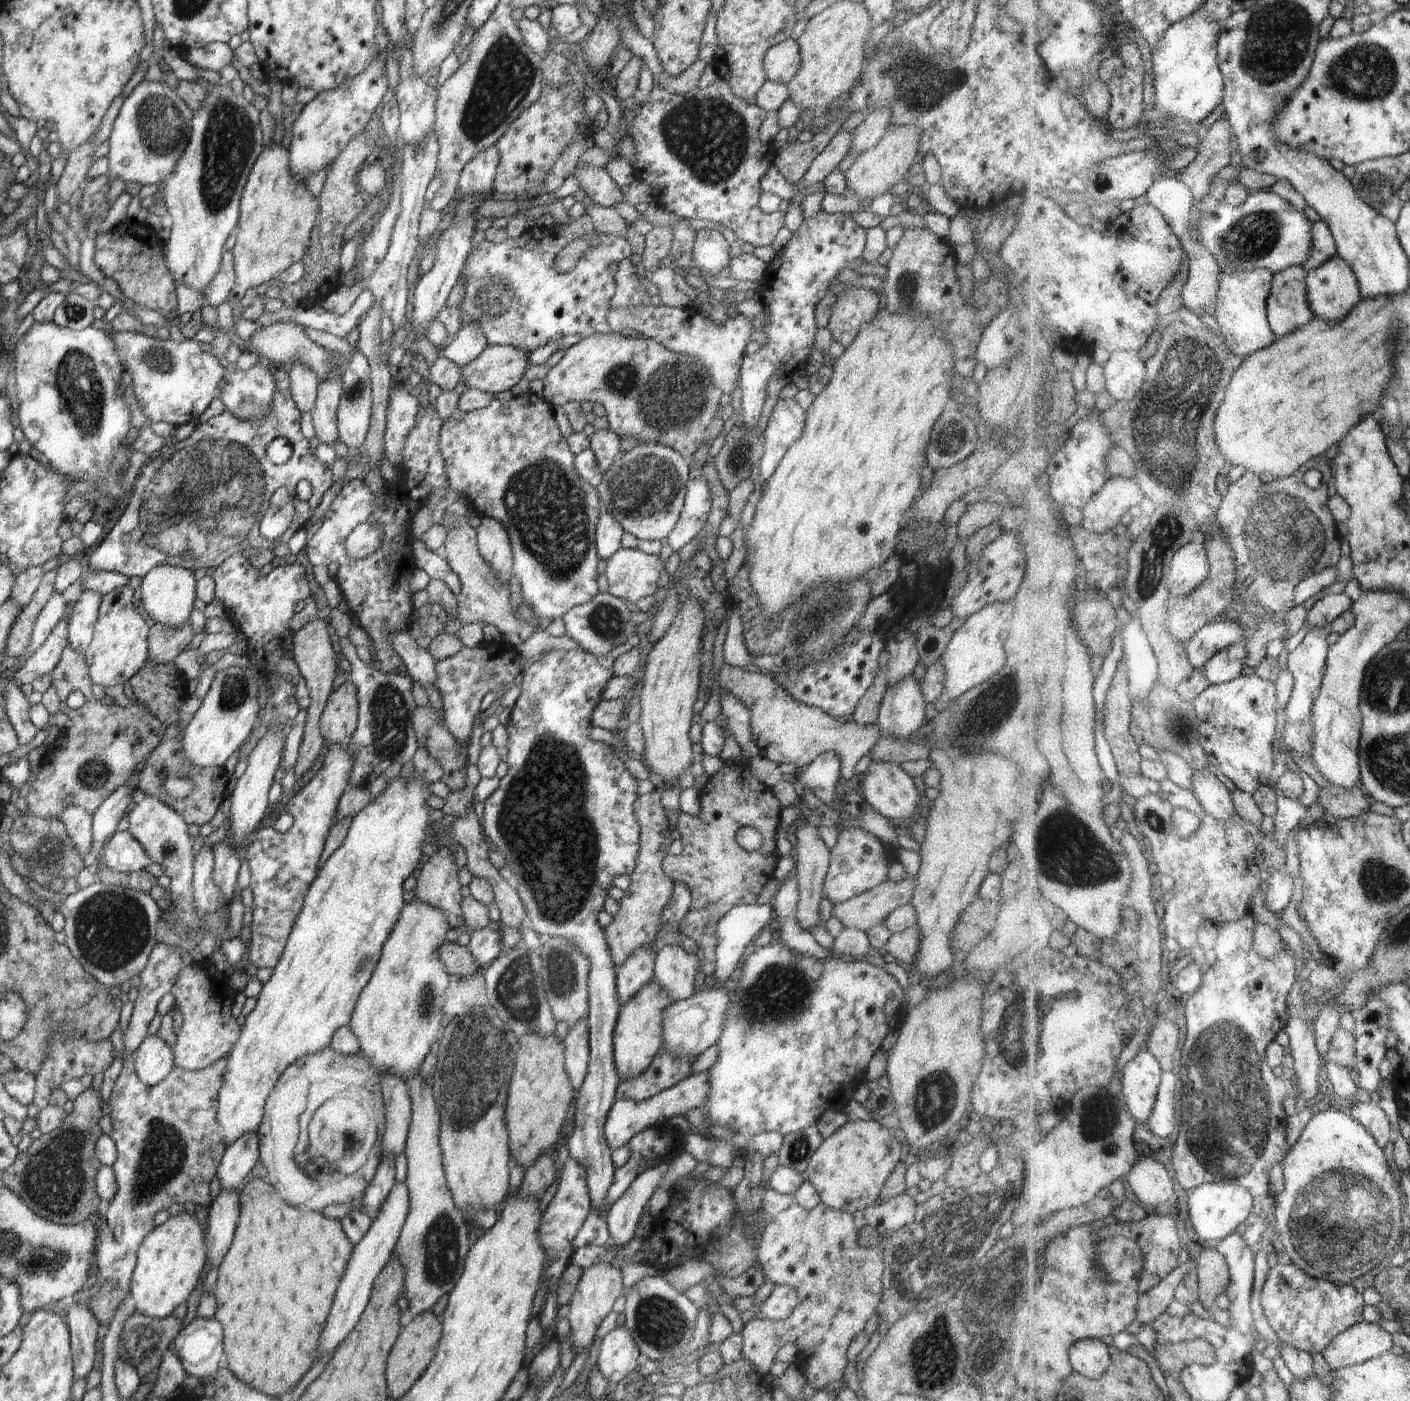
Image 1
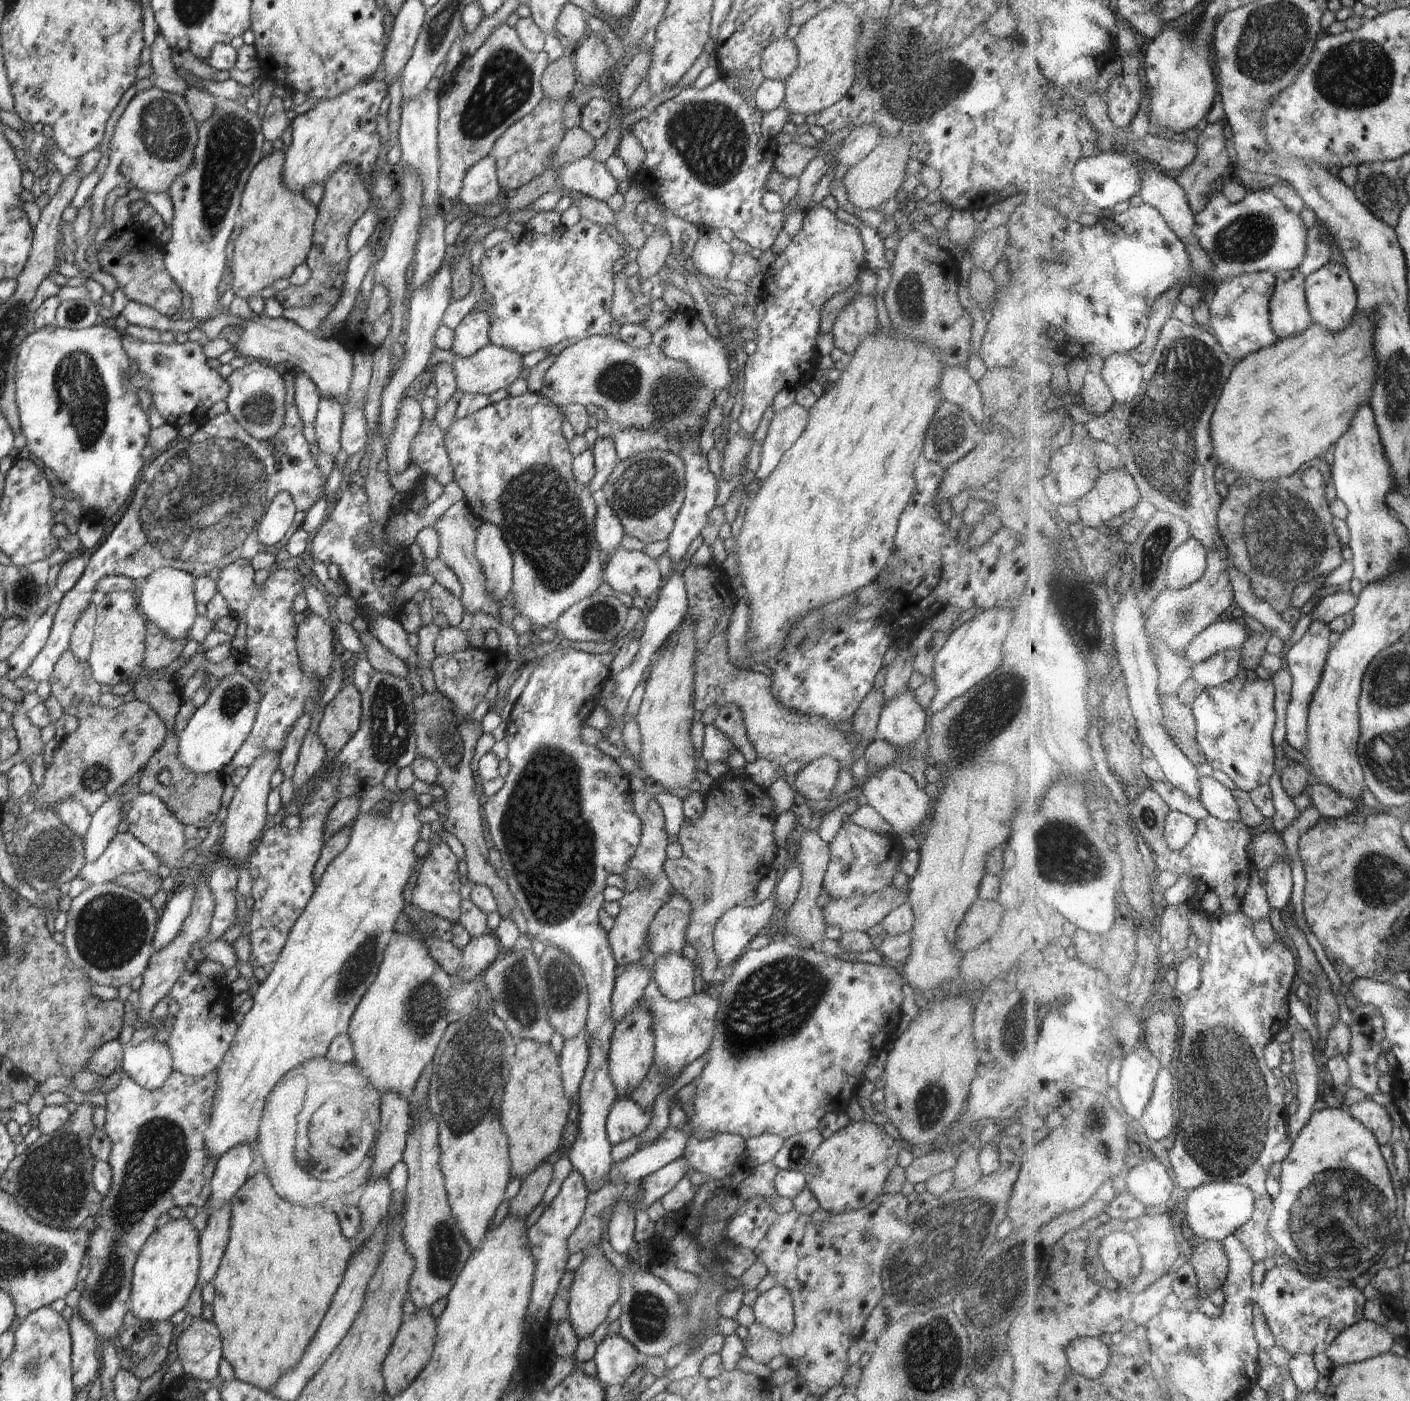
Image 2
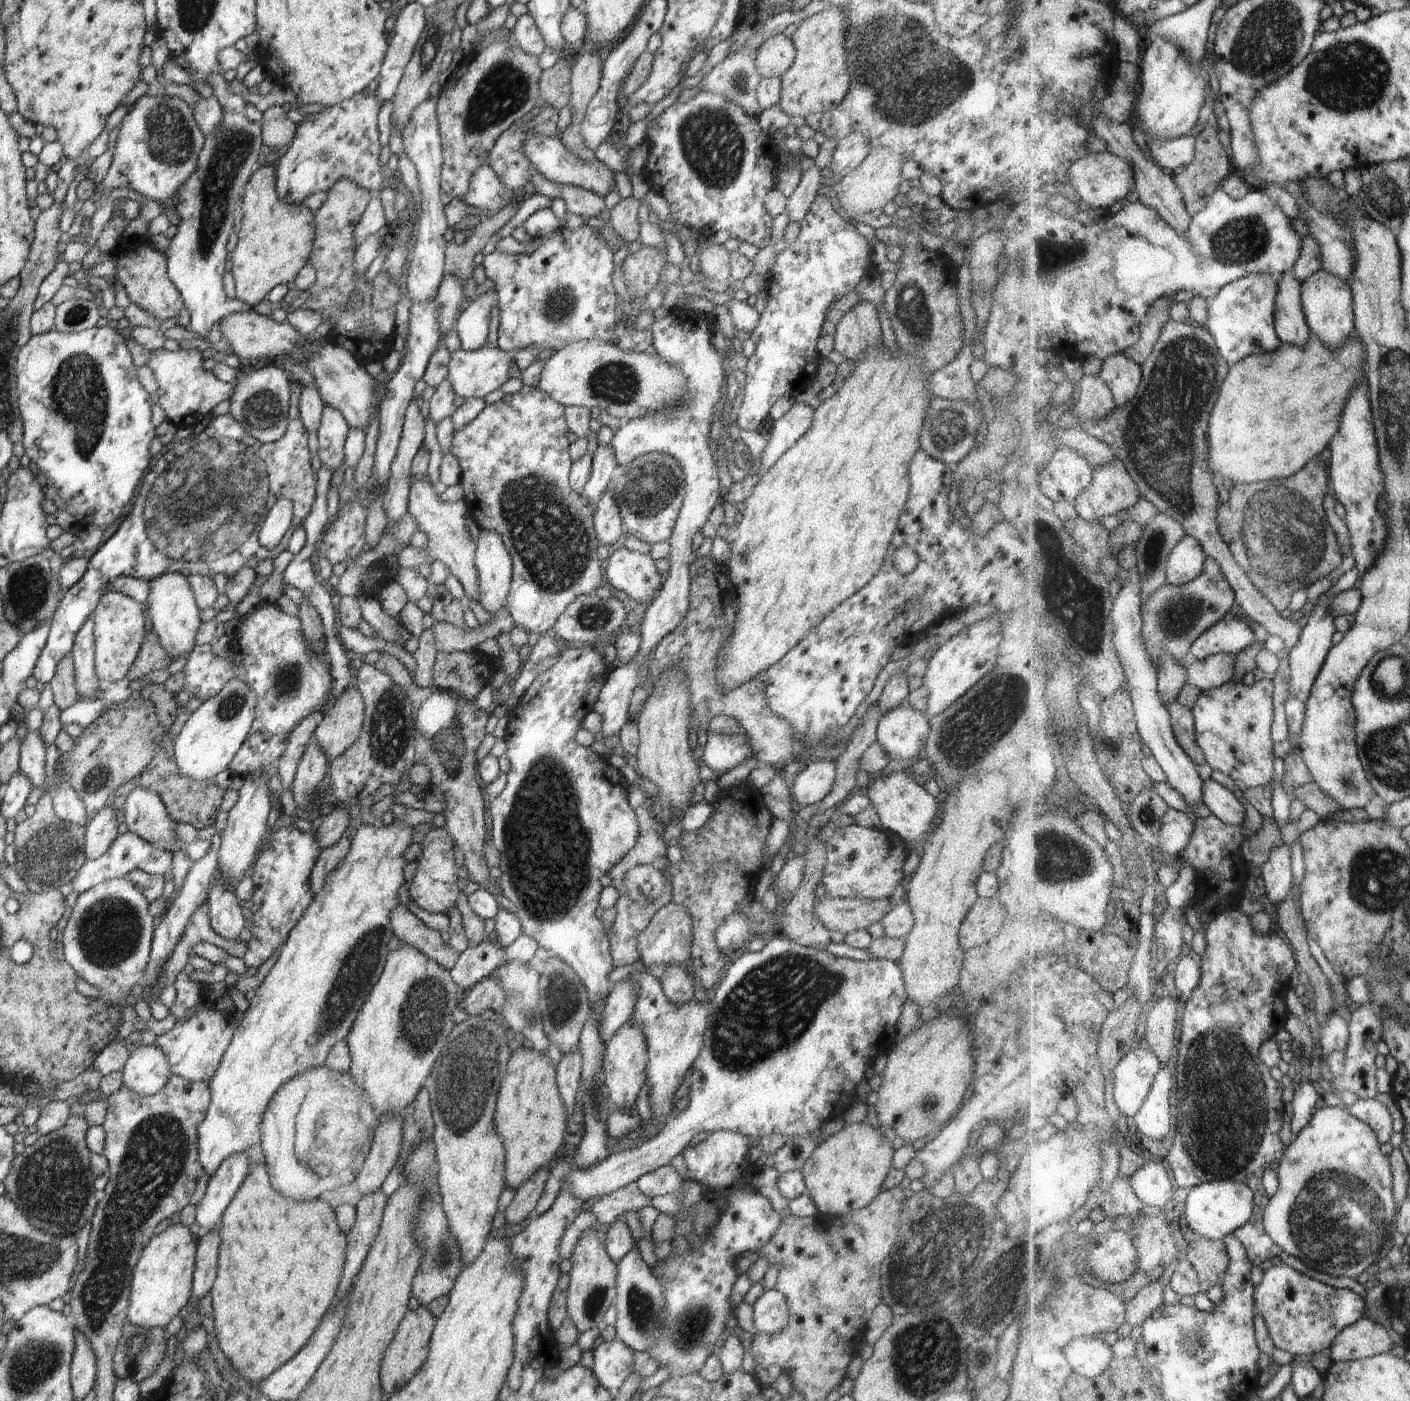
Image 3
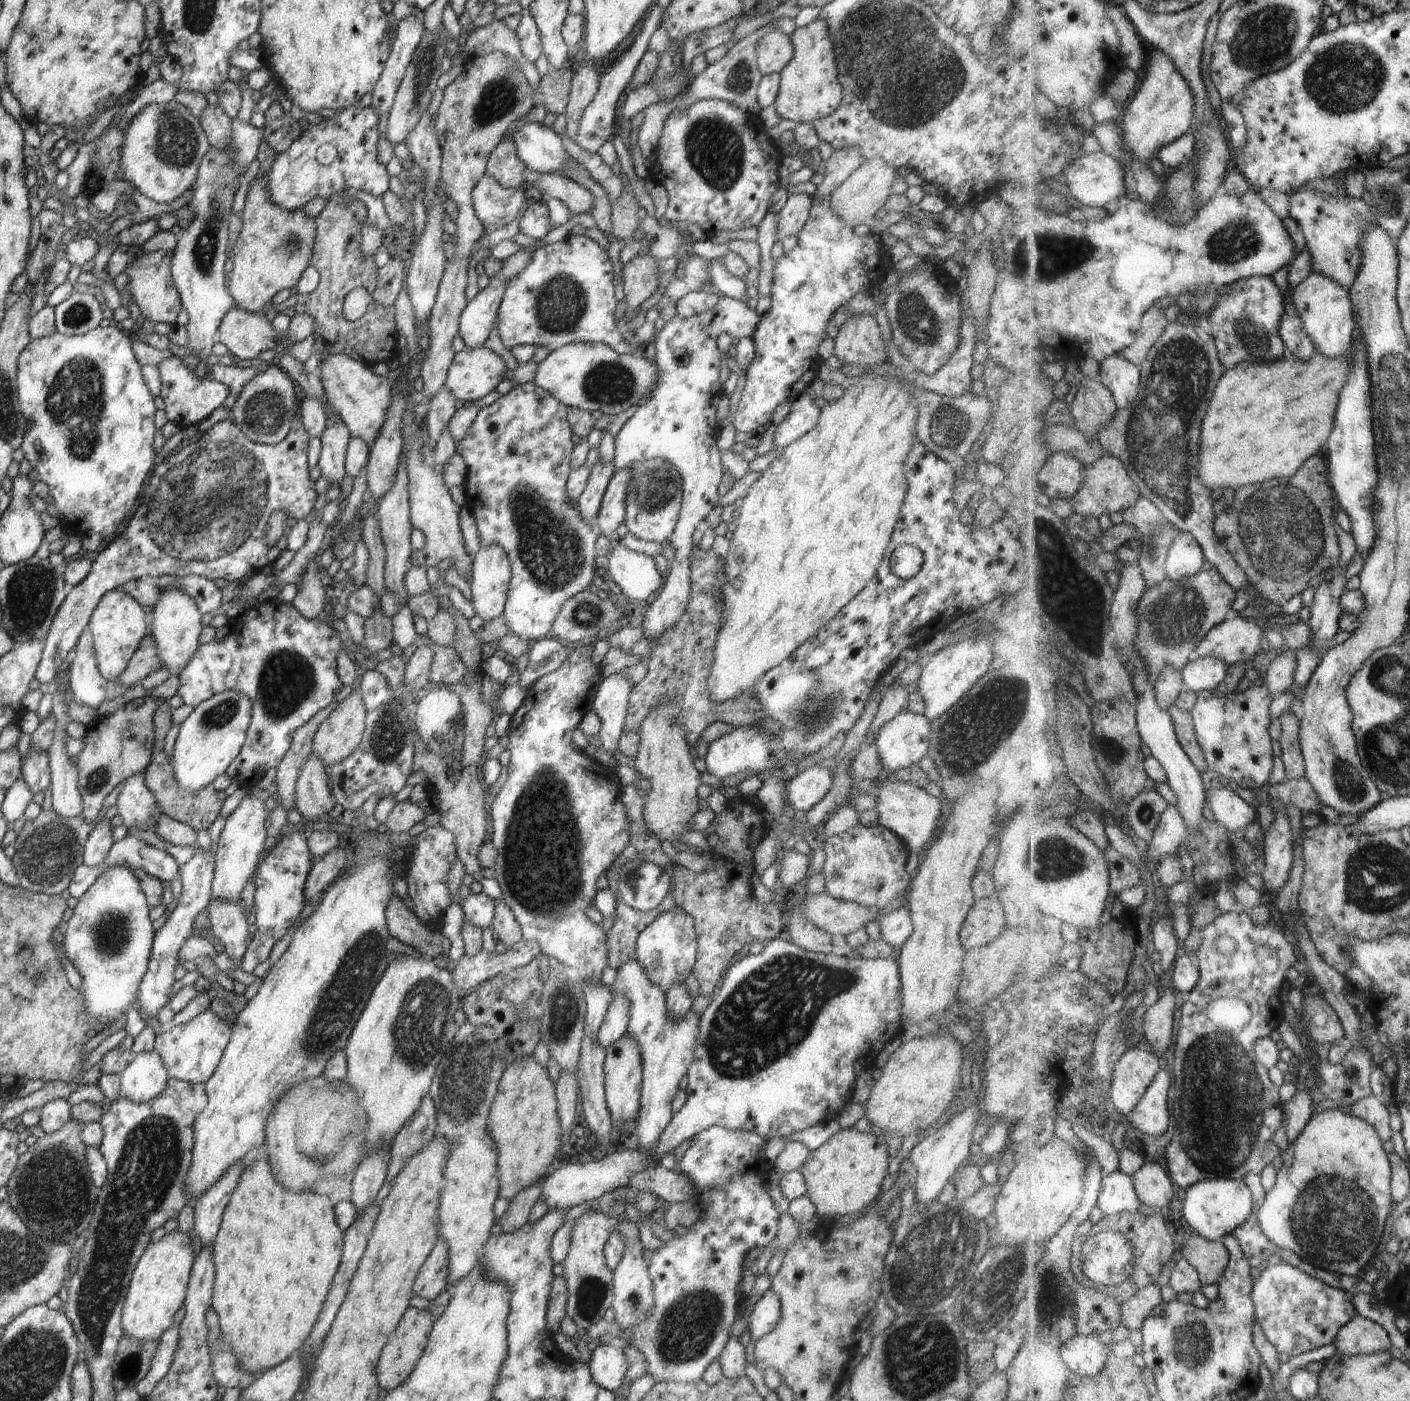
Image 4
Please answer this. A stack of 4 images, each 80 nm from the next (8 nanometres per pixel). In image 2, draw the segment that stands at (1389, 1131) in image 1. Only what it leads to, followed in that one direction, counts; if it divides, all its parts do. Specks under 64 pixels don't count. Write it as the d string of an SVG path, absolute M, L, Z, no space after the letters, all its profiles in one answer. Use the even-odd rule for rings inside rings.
M1367 1097L1363 1101L1355 1102L1350 1107L1350 1112L1376 1133L1381 1145L1388 1144L1392 1140L1394 1120L1390 1112L1376 1100Z

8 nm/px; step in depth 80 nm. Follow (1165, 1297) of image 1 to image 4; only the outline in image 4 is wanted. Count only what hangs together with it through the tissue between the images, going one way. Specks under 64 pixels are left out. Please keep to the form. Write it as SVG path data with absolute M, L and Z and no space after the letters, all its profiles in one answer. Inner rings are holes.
M1157 1283L1148 1285L1139 1295L1133 1296L1123 1305L1123 1324L1130 1330L1138 1330L1157 1306L1164 1302L1162 1287Z

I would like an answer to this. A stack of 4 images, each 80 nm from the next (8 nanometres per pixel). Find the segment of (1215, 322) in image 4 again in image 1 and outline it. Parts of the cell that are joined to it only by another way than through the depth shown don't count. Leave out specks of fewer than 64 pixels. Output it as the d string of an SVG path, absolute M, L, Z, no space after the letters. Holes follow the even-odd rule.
M1236 269L1223 273L1216 318L1220 324L1219 332L1224 334L1236 354L1245 357L1254 355L1259 350L1271 347L1278 338L1269 319L1269 299L1274 282L1275 273L1270 269Z

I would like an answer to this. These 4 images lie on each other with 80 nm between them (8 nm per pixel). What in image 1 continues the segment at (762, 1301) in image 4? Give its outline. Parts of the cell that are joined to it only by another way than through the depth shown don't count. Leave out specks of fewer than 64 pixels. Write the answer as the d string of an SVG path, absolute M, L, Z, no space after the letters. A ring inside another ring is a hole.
M774 1283L772 1293L758 1307L758 1317L771 1321L786 1320L798 1304L797 1292L792 1285Z

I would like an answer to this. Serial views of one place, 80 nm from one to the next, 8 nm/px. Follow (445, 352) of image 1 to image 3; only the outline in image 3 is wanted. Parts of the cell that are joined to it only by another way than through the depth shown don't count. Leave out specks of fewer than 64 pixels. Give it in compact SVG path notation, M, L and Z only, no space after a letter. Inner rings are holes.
M486 292L472 302L456 319L454 330L459 336L461 349L475 351L488 344L490 310L497 304L495 292Z

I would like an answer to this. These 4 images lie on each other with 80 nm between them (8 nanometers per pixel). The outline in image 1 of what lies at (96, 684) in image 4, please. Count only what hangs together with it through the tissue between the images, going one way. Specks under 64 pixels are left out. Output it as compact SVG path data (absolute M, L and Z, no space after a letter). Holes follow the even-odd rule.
M84 589L70 608L67 639L69 645L79 653L84 654L92 640L102 599L100 593Z

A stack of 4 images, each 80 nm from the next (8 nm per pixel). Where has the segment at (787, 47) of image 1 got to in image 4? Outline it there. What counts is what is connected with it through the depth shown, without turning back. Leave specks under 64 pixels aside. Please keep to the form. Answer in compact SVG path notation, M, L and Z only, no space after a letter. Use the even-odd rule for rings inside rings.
M774 29L760 39L757 46L757 63L763 75L779 73L794 56L791 38L780 29Z

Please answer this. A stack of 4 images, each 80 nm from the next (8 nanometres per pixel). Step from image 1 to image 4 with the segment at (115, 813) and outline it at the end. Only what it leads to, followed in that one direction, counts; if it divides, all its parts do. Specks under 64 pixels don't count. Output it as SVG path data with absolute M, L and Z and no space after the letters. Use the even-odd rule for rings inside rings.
M100 816L84 843L83 864L97 867L106 860L106 855L110 852L113 844L110 820Z

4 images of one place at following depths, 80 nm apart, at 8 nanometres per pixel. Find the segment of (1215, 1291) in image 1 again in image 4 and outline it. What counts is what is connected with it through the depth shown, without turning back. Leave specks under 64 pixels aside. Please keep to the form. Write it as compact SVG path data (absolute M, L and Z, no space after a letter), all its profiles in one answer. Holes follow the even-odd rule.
M1197 1233L1188 1240L1180 1256L1185 1256L1199 1270L1204 1286L1219 1283L1231 1263L1231 1252L1224 1240L1208 1240Z

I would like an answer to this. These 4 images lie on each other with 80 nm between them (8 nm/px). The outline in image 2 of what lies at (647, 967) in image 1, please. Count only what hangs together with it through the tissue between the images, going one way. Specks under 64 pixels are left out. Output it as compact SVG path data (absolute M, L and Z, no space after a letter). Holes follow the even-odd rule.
M630 963L620 976L615 978L612 993L612 1016L615 1024L624 1018L629 1008L643 998L644 989L651 981L652 971L638 963Z

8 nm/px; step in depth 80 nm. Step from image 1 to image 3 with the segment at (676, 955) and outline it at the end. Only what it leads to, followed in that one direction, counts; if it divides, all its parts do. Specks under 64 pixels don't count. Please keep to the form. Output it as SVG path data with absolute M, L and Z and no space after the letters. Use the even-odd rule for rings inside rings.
M668 965L667 970L659 980L664 989L666 998L674 1004L686 1004L694 996L693 980L680 965Z

